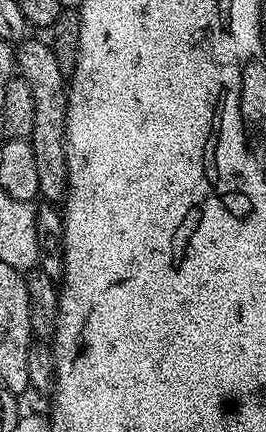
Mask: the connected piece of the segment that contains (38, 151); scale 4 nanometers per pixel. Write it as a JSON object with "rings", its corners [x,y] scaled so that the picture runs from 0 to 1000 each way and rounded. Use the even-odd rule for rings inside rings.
{"rings":[[[94,88],[75,111],[60,118],[60,146],[75,153],[71,171],[120,201],[124,215],[124,294],[113,310],[113,377],[128,389],[135,410],[135,431],[147,449],[184,472],[222,472],[241,454],[256,447],[256,375],[248,373],[248,354],[241,352],[241,319],[248,317],[248,174],[233,162],[233,148],[211,134],[211,120],[195,116],[177,97],[165,100],[150,90]]]}

